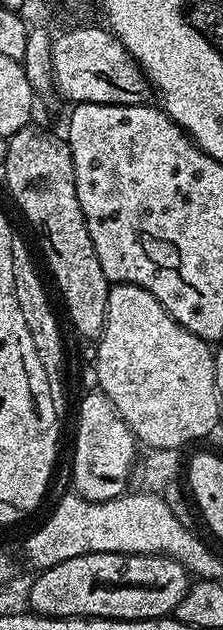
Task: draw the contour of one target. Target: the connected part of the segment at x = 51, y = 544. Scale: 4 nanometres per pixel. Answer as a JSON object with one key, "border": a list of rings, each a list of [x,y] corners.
{"border":[[[126,491],[124,496],[116,496],[105,502],[91,502],[87,498],[70,494],[53,508],[53,513],[25,540],[25,556],[33,570],[44,570],[67,558],[79,558],[79,554],[96,552],[118,552],[119,554],[155,554],[175,558],[188,571],[197,577],[201,573],[201,559],[207,555],[205,544],[173,513],[173,508],[164,500],[164,495],[156,491]]]}

